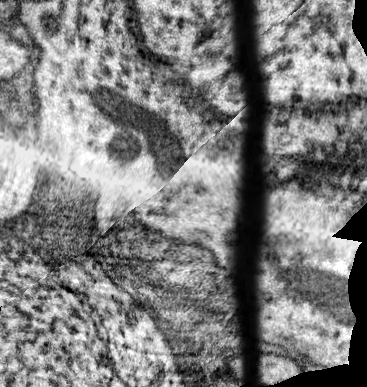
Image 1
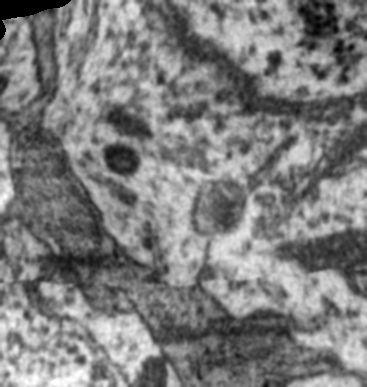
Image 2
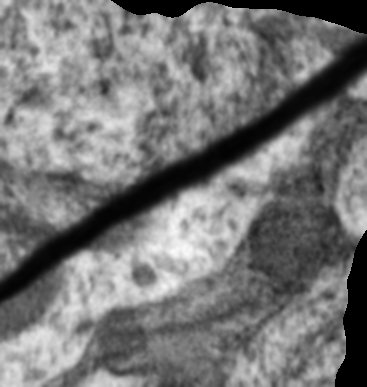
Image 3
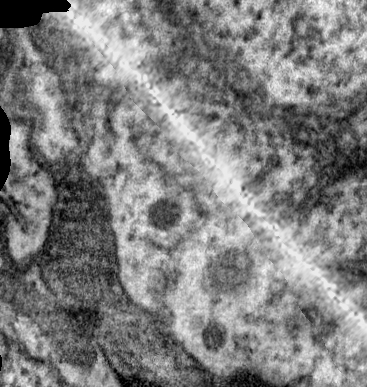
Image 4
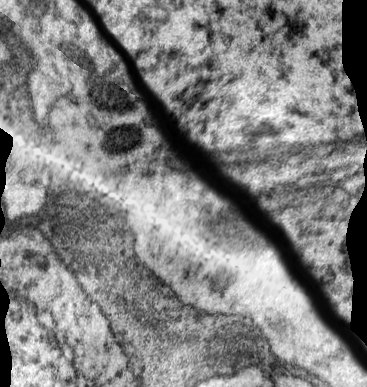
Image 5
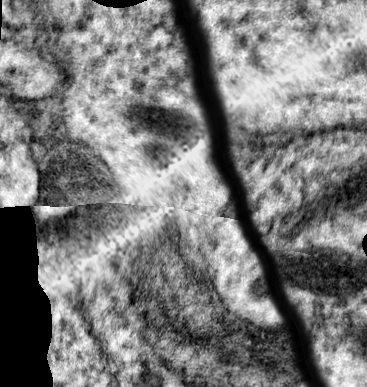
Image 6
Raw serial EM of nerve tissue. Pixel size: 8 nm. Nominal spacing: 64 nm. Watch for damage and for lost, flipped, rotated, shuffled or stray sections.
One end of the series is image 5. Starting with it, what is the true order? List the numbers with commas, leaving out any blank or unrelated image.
5, 3, 1, 6, 2, 4

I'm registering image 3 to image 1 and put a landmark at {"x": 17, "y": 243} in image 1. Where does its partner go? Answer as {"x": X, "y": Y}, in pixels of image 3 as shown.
{"x": 339, "y": 255}

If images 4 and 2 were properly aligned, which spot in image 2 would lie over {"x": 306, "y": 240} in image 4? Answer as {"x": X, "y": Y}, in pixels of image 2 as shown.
{"x": 320, "y": 214}

